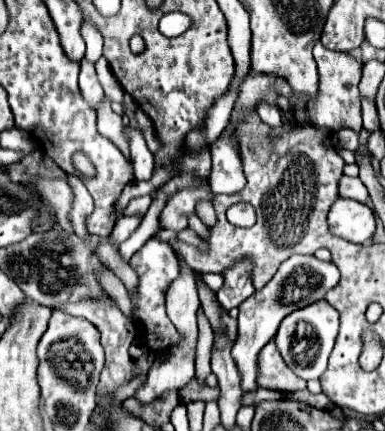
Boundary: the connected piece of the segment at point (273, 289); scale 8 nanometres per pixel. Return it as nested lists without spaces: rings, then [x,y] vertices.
[[[292,255],[288,257],[276,275],[252,297],[248,297],[238,309],[238,339],[232,349],[232,357],[238,365],[238,371],[242,375],[242,389],[254,391],[258,387],[258,353],[260,349],[276,335],[278,325],[286,315],[290,315],[296,309],[302,309],[314,301],[320,301],[326,297],[326,293],[340,281],[340,271],[332,261],[320,261],[312,255]]]

